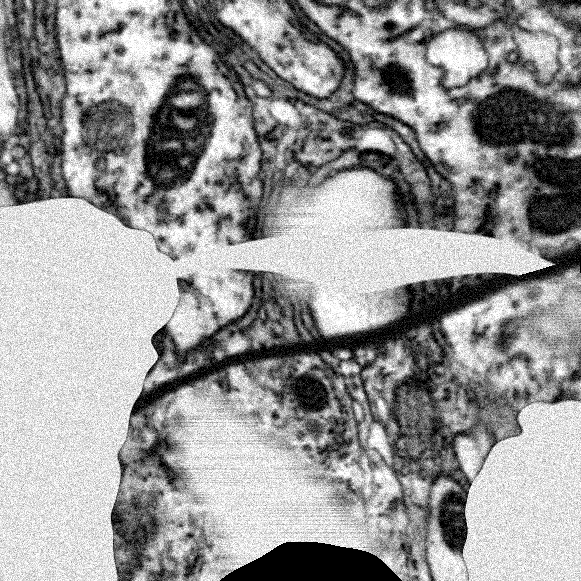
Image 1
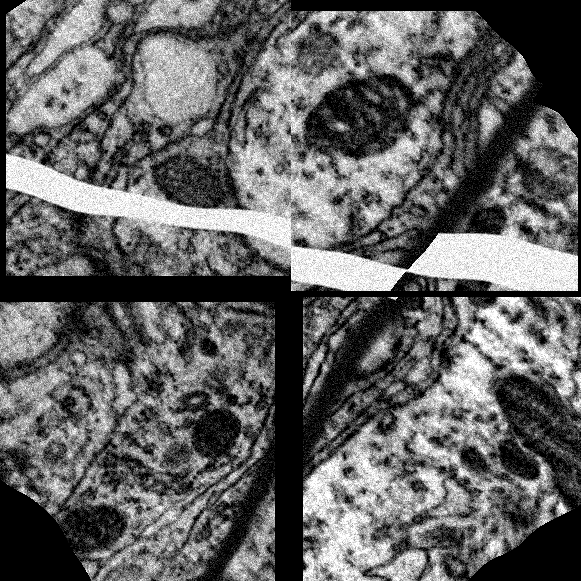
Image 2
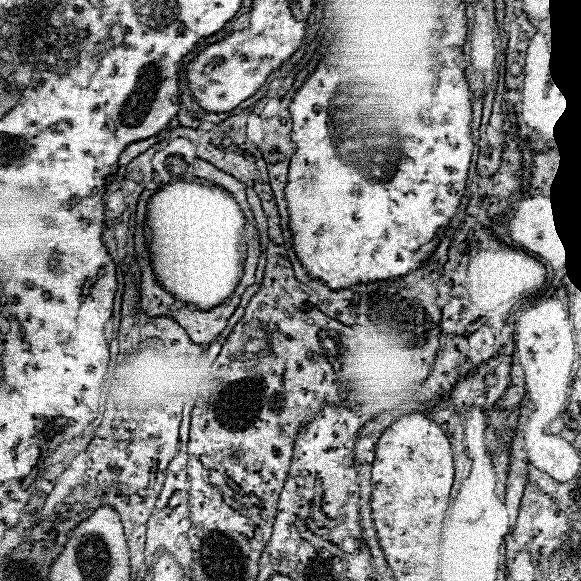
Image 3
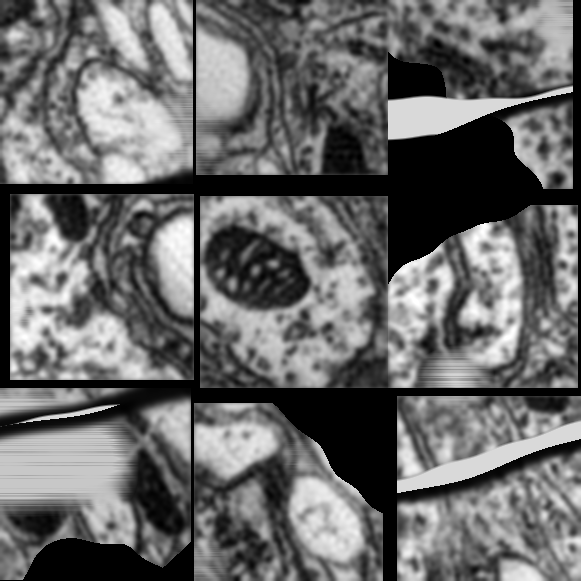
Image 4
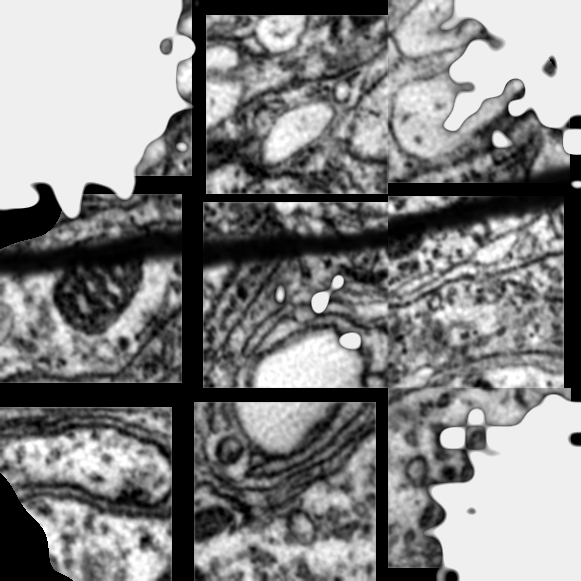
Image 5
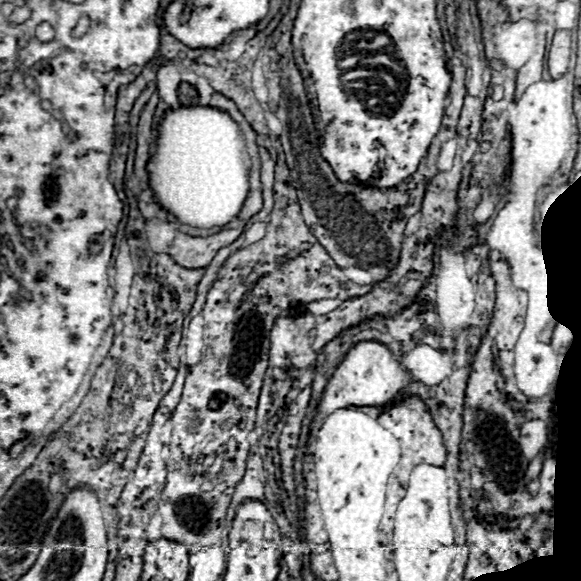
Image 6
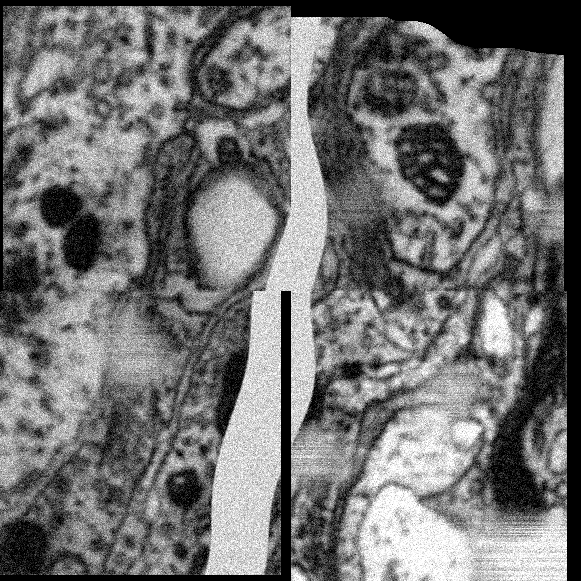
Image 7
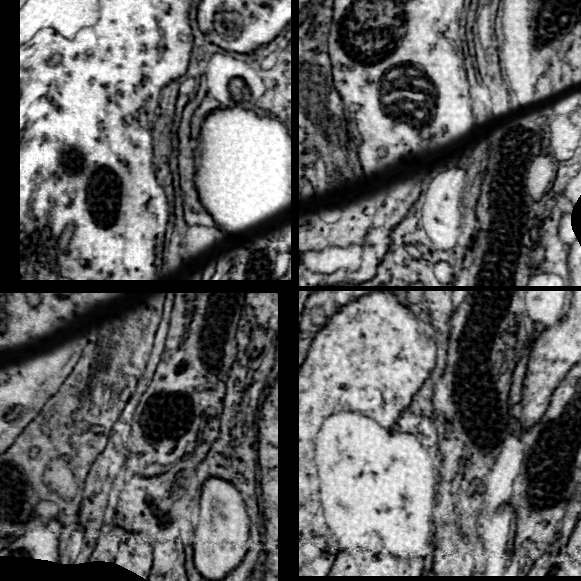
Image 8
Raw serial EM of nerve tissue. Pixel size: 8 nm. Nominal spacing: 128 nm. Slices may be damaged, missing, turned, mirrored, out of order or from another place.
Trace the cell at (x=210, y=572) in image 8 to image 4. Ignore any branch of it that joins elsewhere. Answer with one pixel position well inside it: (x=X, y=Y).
(x=110, y=516)

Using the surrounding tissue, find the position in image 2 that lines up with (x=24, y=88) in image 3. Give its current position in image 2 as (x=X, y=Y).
(x=577, y=371)

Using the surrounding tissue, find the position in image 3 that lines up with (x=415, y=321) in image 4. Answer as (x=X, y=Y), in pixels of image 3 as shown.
(x=164, y=23)

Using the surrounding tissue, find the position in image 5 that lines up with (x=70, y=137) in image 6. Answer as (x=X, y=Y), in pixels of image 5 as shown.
(x=325, y=528)

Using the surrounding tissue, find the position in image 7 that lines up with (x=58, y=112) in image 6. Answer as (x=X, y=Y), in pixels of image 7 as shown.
(x=98, y=171)

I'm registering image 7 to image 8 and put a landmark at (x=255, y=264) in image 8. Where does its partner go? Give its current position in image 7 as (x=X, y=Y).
(x=238, y=348)

